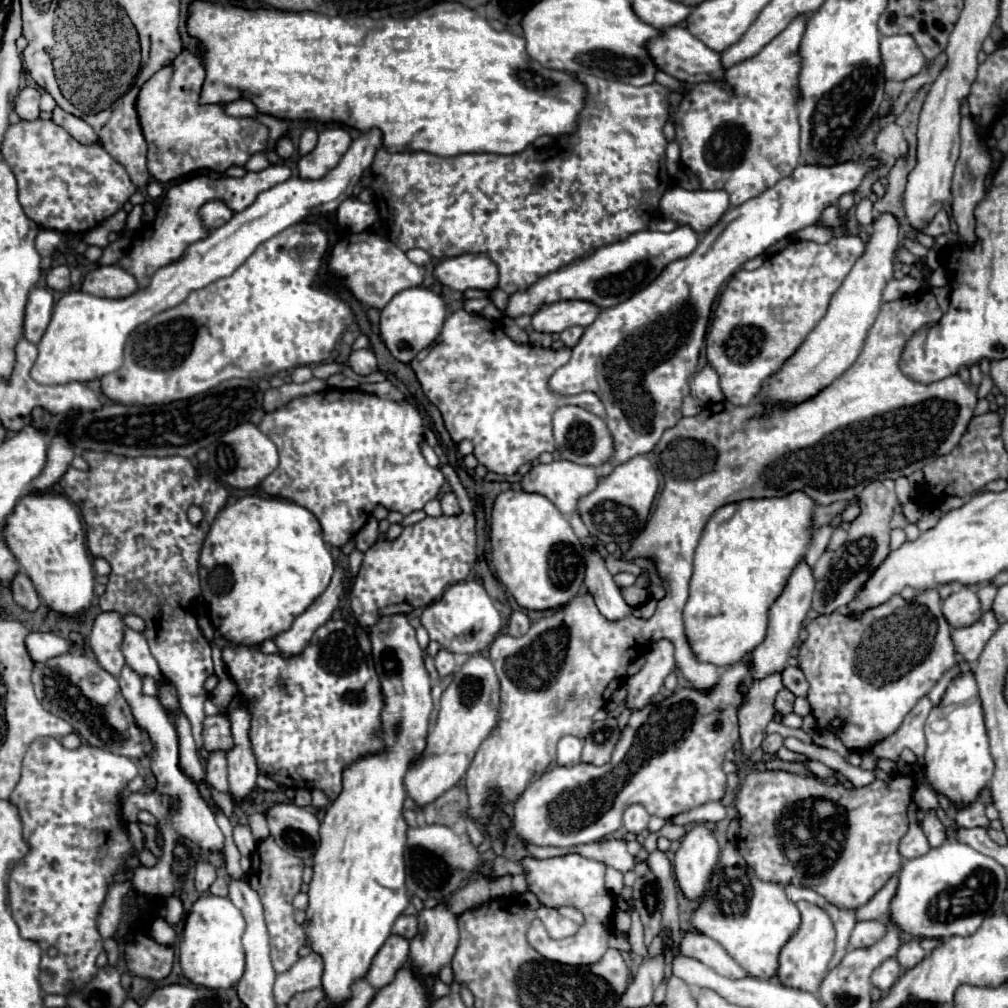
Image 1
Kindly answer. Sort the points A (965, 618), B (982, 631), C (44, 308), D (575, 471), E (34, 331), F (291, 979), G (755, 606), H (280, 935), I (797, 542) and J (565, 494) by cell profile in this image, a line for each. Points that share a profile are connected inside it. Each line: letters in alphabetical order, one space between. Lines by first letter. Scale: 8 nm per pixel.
A
B
C E
D J
F
G I
H

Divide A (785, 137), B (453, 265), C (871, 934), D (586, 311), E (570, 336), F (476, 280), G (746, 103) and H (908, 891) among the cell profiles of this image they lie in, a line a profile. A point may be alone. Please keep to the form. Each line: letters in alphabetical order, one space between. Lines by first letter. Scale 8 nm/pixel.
A G
B F
C
D
E
H

